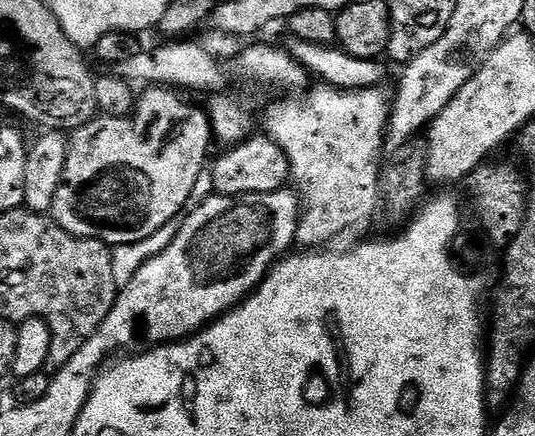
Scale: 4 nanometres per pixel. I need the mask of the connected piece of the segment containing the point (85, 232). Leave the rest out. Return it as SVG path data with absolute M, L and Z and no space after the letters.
M147 88L144 91L138 95L133 116L97 116L70 135L63 183L57 188L57 196L53 196L50 213L65 232L78 238L92 238L112 248L137 244L165 224L175 222L188 209L193 184L197 184L197 176L205 173L207 153L213 147L210 117L202 105L186 102L178 89Z

